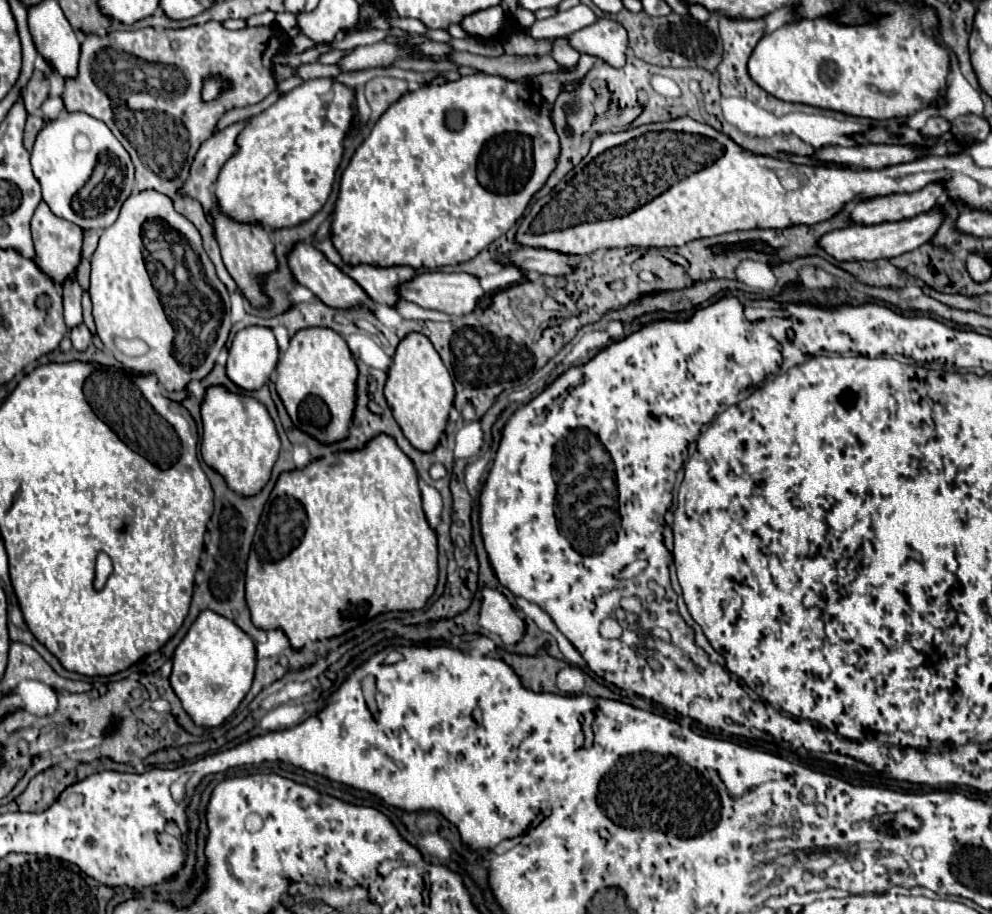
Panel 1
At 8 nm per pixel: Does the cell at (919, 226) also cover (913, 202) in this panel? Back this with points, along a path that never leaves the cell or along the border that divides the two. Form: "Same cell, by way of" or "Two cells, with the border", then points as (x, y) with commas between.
Two cells, with the border (850, 224), (871, 226), (909, 220), (913, 217), (921, 216), (923, 213), (928, 213), (937, 206)

